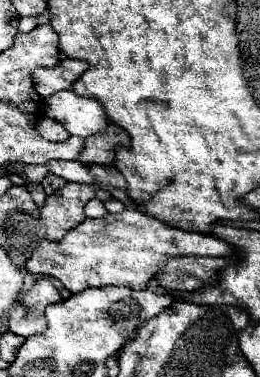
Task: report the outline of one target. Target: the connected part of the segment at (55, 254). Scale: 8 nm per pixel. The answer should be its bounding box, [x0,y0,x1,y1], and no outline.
[27,209,239,293]

